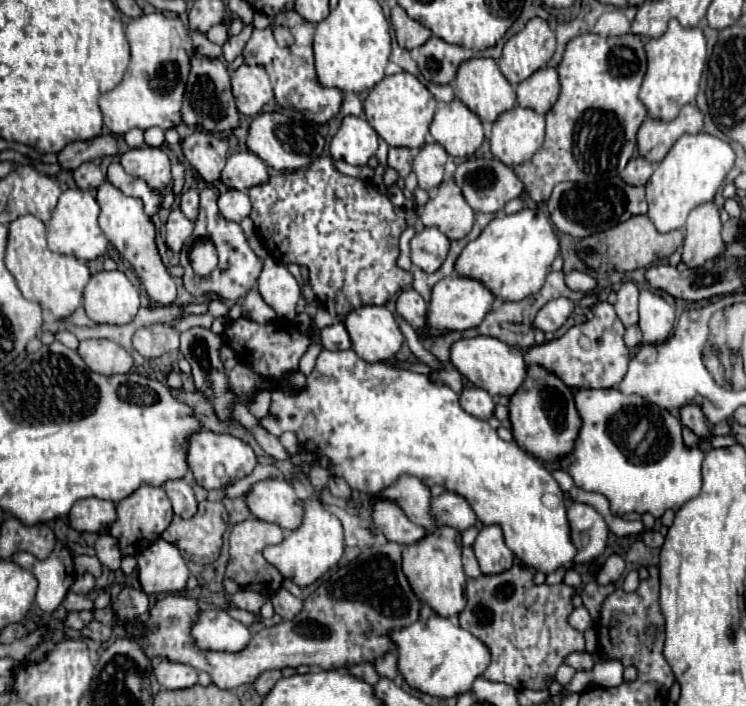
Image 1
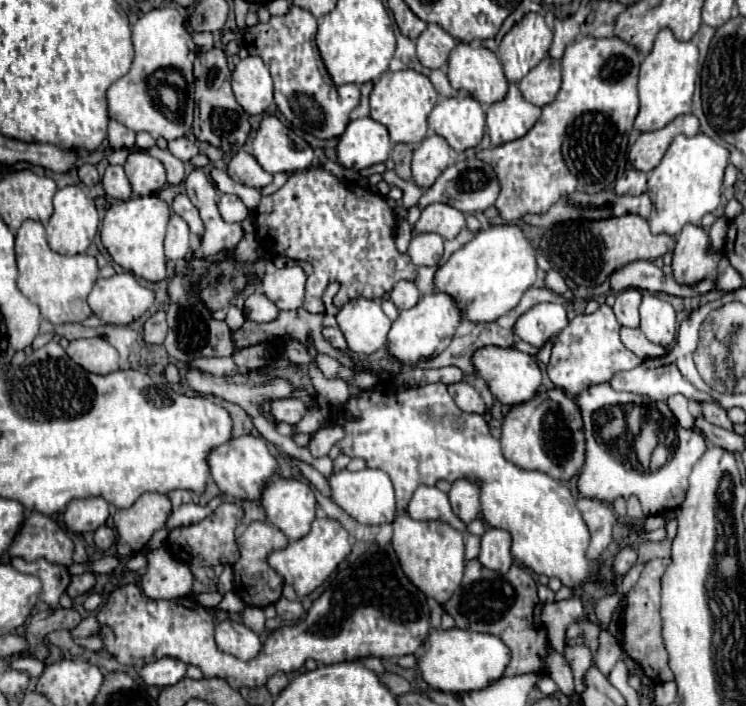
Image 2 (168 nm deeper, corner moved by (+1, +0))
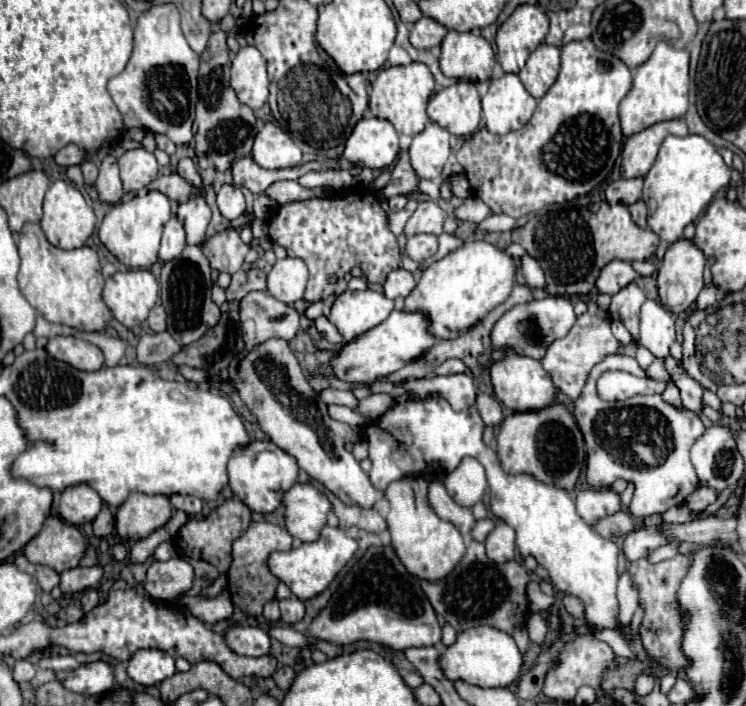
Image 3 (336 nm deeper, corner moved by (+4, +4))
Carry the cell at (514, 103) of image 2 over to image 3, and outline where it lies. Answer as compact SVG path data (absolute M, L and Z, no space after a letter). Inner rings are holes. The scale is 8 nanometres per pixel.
M504 73L500 79L492 79L488 93L482 97L482 117L484 117L486 129L496 135L504 135L526 125L534 109L536 109L536 99L524 89L518 75L512 75L512 73Z

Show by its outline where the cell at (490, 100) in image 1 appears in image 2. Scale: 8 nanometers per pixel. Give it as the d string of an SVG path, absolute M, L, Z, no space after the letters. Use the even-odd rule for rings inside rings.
M457 43L449 57L447 77L449 77L451 87L457 85L459 89L467 89L467 93L471 97L475 97L477 101L481 101L483 105L501 101L507 93L507 79L503 75L501 63L499 63L497 55L493 51L489 51L487 47L473 47L469 43Z

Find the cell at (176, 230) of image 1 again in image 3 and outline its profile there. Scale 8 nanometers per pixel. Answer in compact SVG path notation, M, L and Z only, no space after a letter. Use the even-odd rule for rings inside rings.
M176 215L170 217L170 221L164 225L164 233L162 233L162 243L160 243L160 259L162 261L170 261L176 259L182 249L186 247L186 233L182 223L176 219Z

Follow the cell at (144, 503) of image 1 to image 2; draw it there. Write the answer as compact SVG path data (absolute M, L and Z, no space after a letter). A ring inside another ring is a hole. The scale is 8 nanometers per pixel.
M161 493L141 495L129 509L119 509L113 515L117 529L117 553L119 557L131 557L139 553L151 535L161 529L171 515L171 501Z

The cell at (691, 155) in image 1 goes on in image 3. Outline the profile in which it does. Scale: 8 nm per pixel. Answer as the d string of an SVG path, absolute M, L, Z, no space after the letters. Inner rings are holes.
M702 135L664 139L656 163L644 177L644 201L648 203L648 227L668 243L682 237L688 223L696 221L714 199L718 189L728 187L730 169L724 165L718 149Z

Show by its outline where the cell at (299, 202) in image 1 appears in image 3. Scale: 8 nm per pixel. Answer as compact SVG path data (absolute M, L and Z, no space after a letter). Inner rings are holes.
M352 189L350 195L330 195L326 199L290 201L268 217L268 235L274 245L288 251L290 257L300 257L310 271L304 301L318 303L328 295L340 295L346 291L344 279L354 267L360 267L368 283L384 283L388 273L400 269L400 249L394 233L390 231L386 211L376 195L368 189ZM336 275L336 285L328 283L328 277Z

